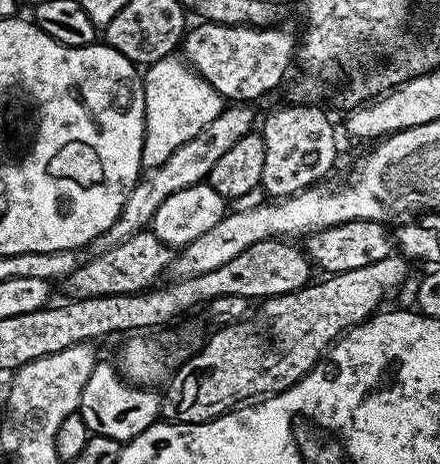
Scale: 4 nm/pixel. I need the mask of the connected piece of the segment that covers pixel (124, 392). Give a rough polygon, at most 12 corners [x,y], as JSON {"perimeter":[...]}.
{"perimeter":[[98,361],[79,414],[122,445],[158,422],[162,396]]}

